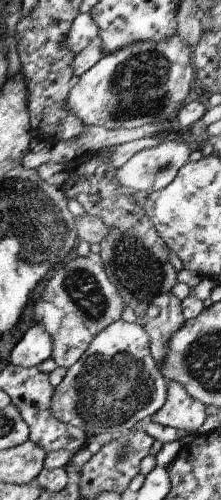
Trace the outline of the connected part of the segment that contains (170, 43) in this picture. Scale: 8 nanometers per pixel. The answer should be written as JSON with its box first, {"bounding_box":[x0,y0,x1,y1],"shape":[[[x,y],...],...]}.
{"bounding_box":[67,33,196,131],"shape":[[[176,33],[168,41],[161,41],[156,43],[155,41],[141,41],[135,44],[126,46],[124,49],[116,50],[115,53],[110,55],[105,54],[95,66],[92,66],[87,72],[84,72],[79,78],[75,79],[69,94],[67,95],[68,111],[73,114],[75,118],[81,120],[81,122],[87,127],[89,125],[95,125],[113,131],[119,129],[136,129],[148,124],[162,124],[165,120],[171,120],[175,117],[176,112],[183,106],[181,102],[187,98],[191,86],[196,84],[196,70],[192,63],[193,49],[182,43],[181,37]]]}

